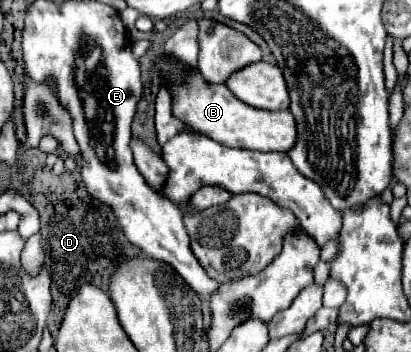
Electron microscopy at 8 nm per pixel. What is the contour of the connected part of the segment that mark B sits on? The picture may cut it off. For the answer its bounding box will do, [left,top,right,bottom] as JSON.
[157,55,297,153]

